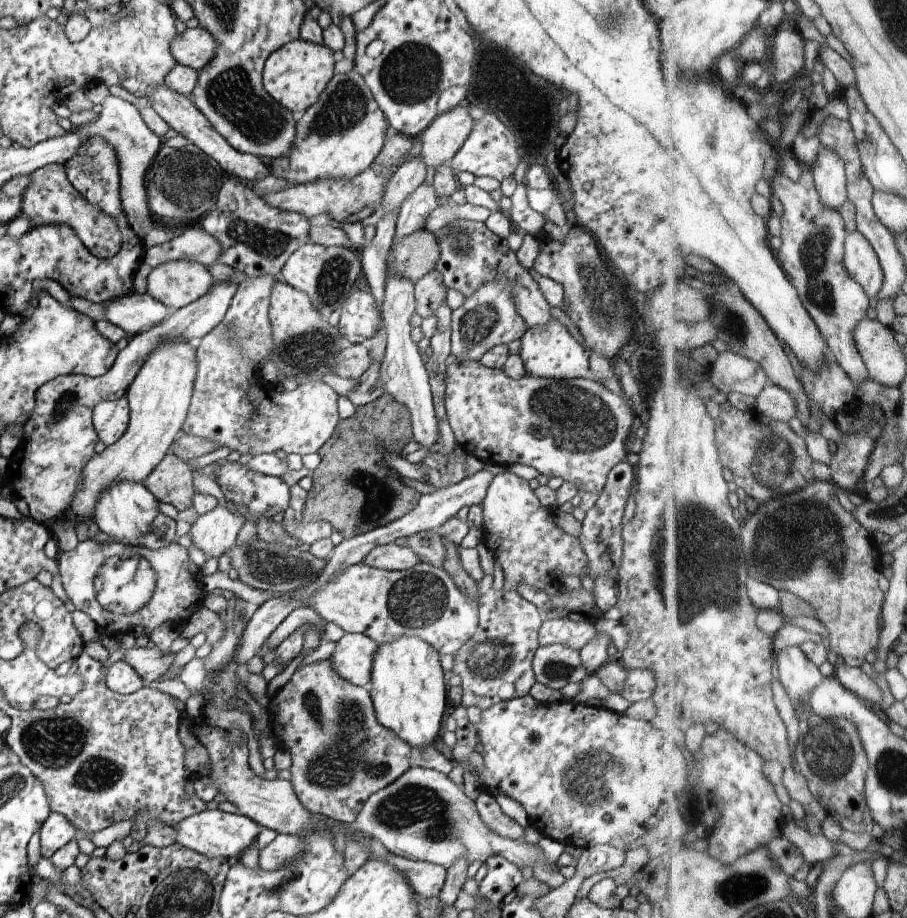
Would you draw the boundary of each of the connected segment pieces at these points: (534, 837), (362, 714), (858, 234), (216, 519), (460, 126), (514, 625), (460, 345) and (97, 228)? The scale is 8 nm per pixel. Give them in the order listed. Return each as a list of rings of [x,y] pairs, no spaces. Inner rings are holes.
[[[482,792],[475,800],[479,815],[490,830],[499,834],[502,838],[526,841],[537,844],[542,834],[533,826],[522,827],[516,820],[508,817],[495,799],[495,796]]]
[[[328,659],[298,665],[290,680],[271,698],[267,709],[274,716],[274,724],[282,722],[284,742],[280,748],[290,752],[292,760],[289,781],[298,800],[312,813],[350,825],[371,794],[410,768],[411,746],[378,722],[369,689],[342,678]]]
[[[859,228],[850,233],[847,240],[846,264],[854,278],[868,289],[872,296],[884,288],[886,273],[881,256],[871,238]]]
[[[218,505],[192,524],[188,533],[191,544],[202,550],[206,558],[219,559],[224,553],[236,549],[236,536],[245,520],[246,514],[236,507]]]
[[[459,104],[456,108],[448,112],[439,114],[435,119],[421,132],[422,151],[420,156],[425,162],[427,168],[441,167],[442,163],[448,163],[449,160],[461,149],[464,141],[472,132],[474,119],[470,116],[468,104]]]
[[[490,589],[489,592],[481,596],[478,607],[478,624],[474,634],[462,648],[455,654],[453,672],[462,679],[461,705],[463,707],[476,706],[481,710],[493,707],[496,702],[506,702],[512,698],[524,696],[530,692],[534,686],[535,674],[532,670],[532,659],[539,647],[539,630],[543,623],[541,611],[526,599],[523,599],[516,591],[500,589],[498,591]]]
[[[495,279],[482,285],[466,302],[453,310],[451,322],[451,353],[449,360],[478,361],[497,344],[508,345],[520,338],[526,330],[525,320],[514,306],[511,287],[507,279]]]
[[[52,163],[31,172],[28,186],[23,192],[22,213],[29,216],[33,227],[41,224],[69,224],[76,231],[84,246],[101,259],[112,258],[122,248],[121,232],[108,214],[89,203],[68,180],[65,165]]]

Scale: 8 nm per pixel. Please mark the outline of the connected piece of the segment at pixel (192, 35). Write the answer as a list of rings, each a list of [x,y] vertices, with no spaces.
[[[200,26],[176,33],[170,43],[170,54],[177,64],[196,70],[204,68],[213,59],[215,50],[216,39],[213,34]]]

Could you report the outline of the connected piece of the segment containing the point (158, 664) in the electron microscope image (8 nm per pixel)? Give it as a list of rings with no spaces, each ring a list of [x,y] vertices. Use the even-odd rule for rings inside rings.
[[[129,643],[129,649],[122,658],[135,668],[136,674],[144,684],[158,681],[172,666],[174,653],[162,654],[155,647],[135,647]]]

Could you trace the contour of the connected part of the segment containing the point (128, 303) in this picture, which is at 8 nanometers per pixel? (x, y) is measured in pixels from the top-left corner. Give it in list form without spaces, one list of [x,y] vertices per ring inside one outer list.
[[[132,292],[105,303],[103,320],[112,322],[134,336],[161,323],[168,314],[168,307],[150,293]]]

